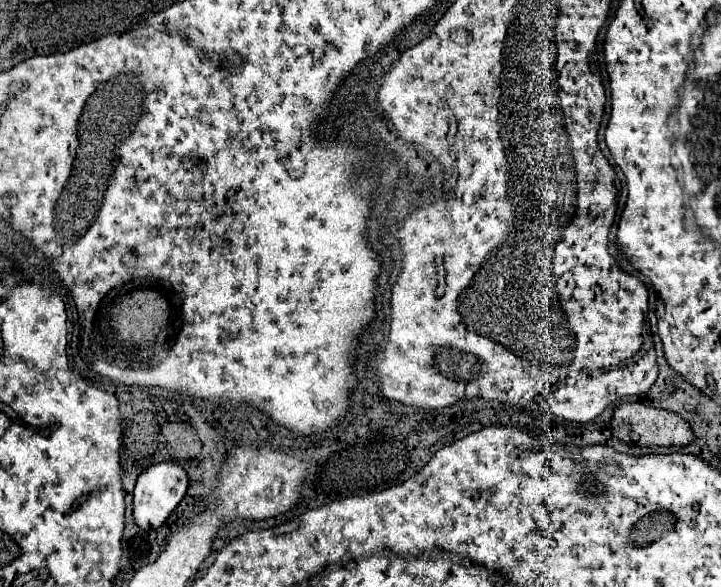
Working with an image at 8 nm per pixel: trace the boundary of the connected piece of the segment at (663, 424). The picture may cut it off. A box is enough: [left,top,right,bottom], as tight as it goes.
[611,404,693,446]

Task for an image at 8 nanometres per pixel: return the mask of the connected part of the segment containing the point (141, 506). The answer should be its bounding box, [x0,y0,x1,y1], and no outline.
[133,462,187,530]

